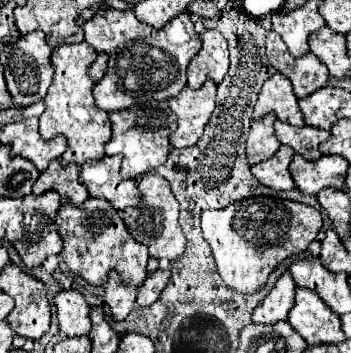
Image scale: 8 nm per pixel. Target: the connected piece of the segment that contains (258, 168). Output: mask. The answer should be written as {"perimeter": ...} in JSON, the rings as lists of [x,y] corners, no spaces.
{"perimeter":[[[281,145],[281,149],[275,153],[275,157],[253,165],[251,173],[265,187],[271,187],[271,189],[277,189],[277,191],[289,191],[289,189],[295,187],[291,173],[289,173],[289,163],[291,163],[293,155],[295,155],[295,151],[291,147]]]}

